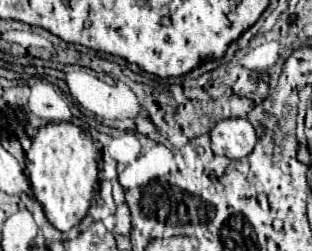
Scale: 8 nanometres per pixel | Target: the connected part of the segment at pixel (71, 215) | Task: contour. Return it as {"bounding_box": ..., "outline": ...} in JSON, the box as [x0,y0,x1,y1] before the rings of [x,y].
{"bounding_box":[27,122,97,232],"outline":[[[71,122],[45,124],[33,138],[33,146],[27,152],[27,176],[31,190],[45,210],[47,220],[61,232],[77,226],[85,216],[93,200],[97,178],[97,148],[89,132]]]}

